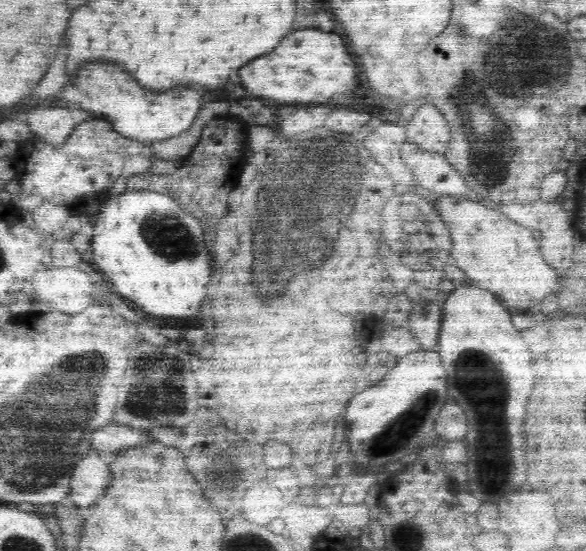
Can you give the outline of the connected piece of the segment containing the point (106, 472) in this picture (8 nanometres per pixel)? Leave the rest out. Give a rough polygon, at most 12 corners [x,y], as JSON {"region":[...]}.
{"region":[[92,449],[76,463],[67,502],[83,512],[110,484],[110,456]]}

